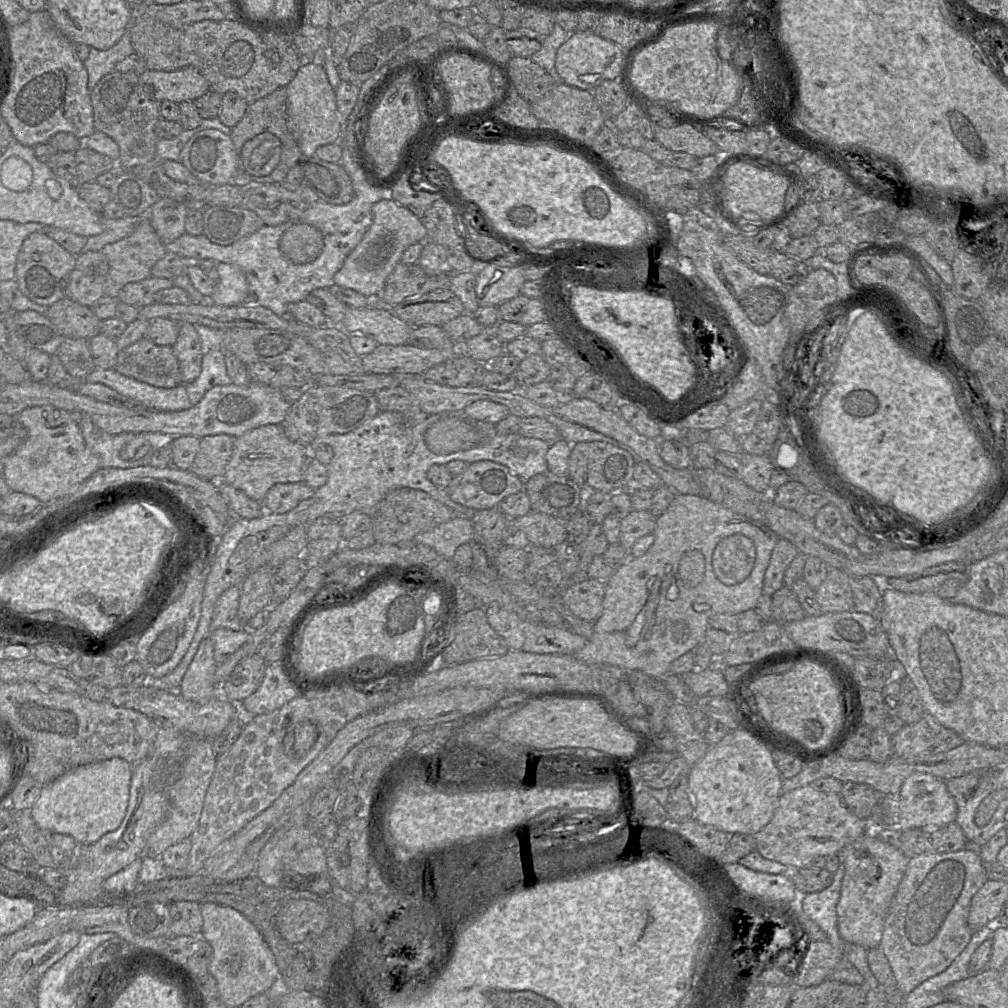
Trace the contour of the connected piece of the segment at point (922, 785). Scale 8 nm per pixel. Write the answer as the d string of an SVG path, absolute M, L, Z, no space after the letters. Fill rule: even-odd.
M913 773L906 778L899 791L899 822L901 830L911 828L939 828L953 823L957 804L947 789L946 782L928 773Z

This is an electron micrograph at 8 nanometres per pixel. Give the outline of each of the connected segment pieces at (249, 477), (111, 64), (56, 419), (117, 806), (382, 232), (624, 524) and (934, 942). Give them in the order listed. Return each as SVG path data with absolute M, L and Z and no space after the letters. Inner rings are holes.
M281 425L259 426L235 437L234 448L225 466L222 481L242 491L249 498L262 502L274 485L303 481L303 463L308 453L308 446L289 440Z
M129 26L119 41L107 50L98 50L90 47L89 55L83 62L87 73L87 87L89 91L95 87L98 81L114 71L117 62L134 53L131 41Z
M52 405L34 406L22 410L17 415L17 421L26 429L27 436L23 440L23 442L16 448L16 450L13 451L3 460L1 465L2 476L11 491L25 493L37 498L38 500L41 501L41 503L47 503L66 495L71 491L71 489L76 488L81 483L86 481L100 468L99 459L92 453L90 448L87 446L85 439L82 435L82 432L80 430L80 427L76 422L73 421L73 419L70 416L70 412L63 409L59 409Z
M111 758L76 767L45 784L31 814L47 833L71 836L80 845L95 843L104 834L121 825L128 806L132 765L121 758Z
M389 196L372 206L372 216L371 226L333 276L333 284L350 288L372 299L372 304L380 304L378 297L388 275L400 262L402 253L408 246L426 240L427 230L417 216Z
M632 510L620 520L619 543L625 549L631 550L639 538L654 532L656 518L648 510Z
M964 848L909 859L885 918L880 943L905 997L925 980L946 970L969 944L973 934L968 925L971 901L988 880L980 854Z

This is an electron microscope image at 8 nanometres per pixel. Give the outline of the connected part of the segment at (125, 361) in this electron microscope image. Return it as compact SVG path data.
M146 337L119 350L114 369L154 387L172 388L182 384L172 347L157 345Z

